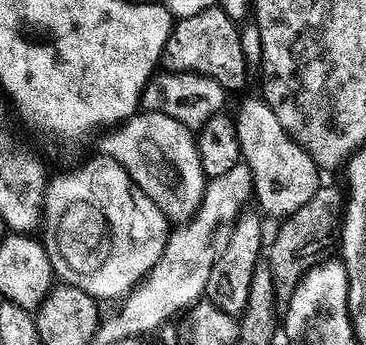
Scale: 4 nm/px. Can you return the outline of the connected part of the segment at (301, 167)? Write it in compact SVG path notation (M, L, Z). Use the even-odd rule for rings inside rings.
M262 98L245 100L234 120L243 150L242 162L252 171L254 198L257 201L259 199L258 210L268 220L287 220L318 193L321 168L312 161L310 153L291 138L291 134L281 125L275 110Z

